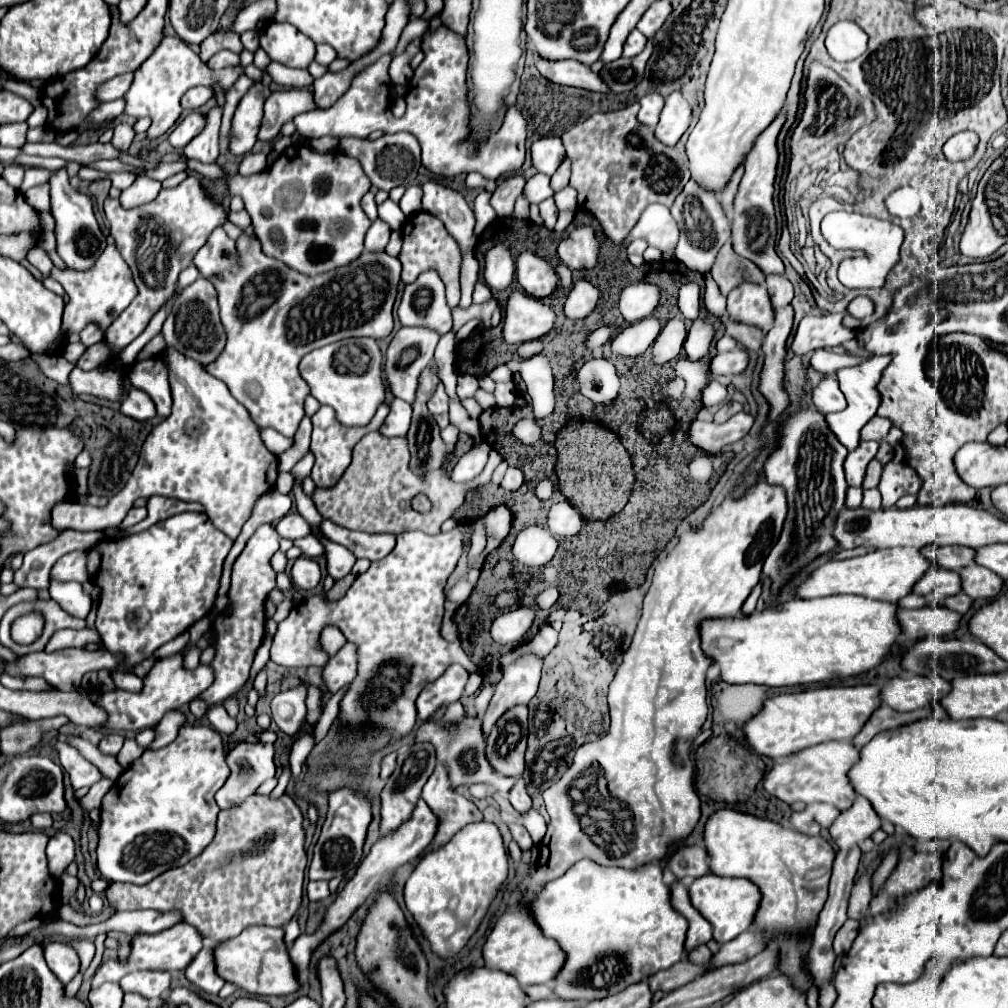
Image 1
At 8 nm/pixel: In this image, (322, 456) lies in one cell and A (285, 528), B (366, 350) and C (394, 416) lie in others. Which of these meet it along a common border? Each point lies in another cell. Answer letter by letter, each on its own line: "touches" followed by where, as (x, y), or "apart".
A: apart
B: touches (345, 424)
C: touches (385, 418)

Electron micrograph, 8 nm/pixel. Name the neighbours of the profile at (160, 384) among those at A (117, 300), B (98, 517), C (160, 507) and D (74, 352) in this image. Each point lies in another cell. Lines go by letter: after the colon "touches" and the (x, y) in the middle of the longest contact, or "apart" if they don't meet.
A: apart
B: touches (169, 385)
C: apart
D: apart

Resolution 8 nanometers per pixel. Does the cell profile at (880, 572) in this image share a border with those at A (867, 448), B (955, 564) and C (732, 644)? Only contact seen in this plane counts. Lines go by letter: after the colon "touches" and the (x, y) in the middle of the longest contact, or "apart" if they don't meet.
A: apart
B: touches (930, 558)
C: touches (850, 594)

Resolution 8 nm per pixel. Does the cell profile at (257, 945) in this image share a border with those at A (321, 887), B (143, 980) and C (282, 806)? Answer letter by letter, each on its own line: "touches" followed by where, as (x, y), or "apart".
A: apart
B: apart
C: touches (250, 927)

